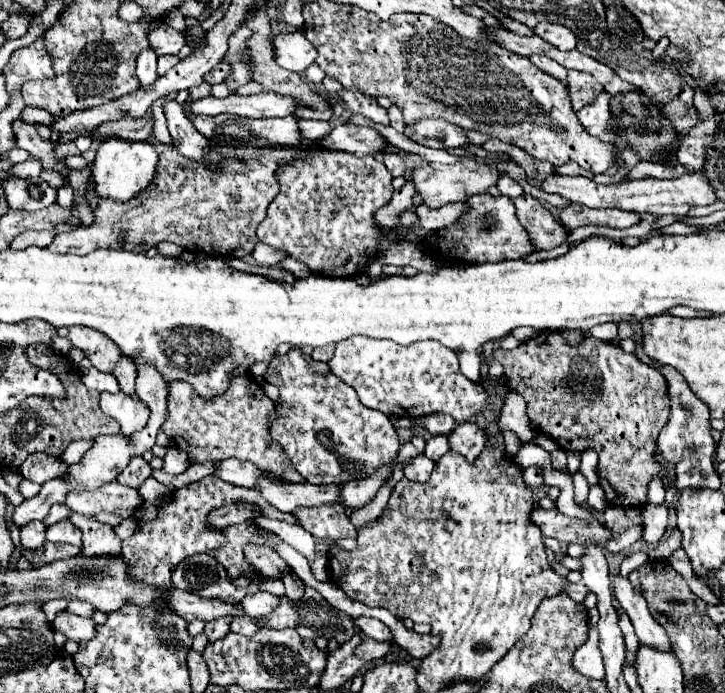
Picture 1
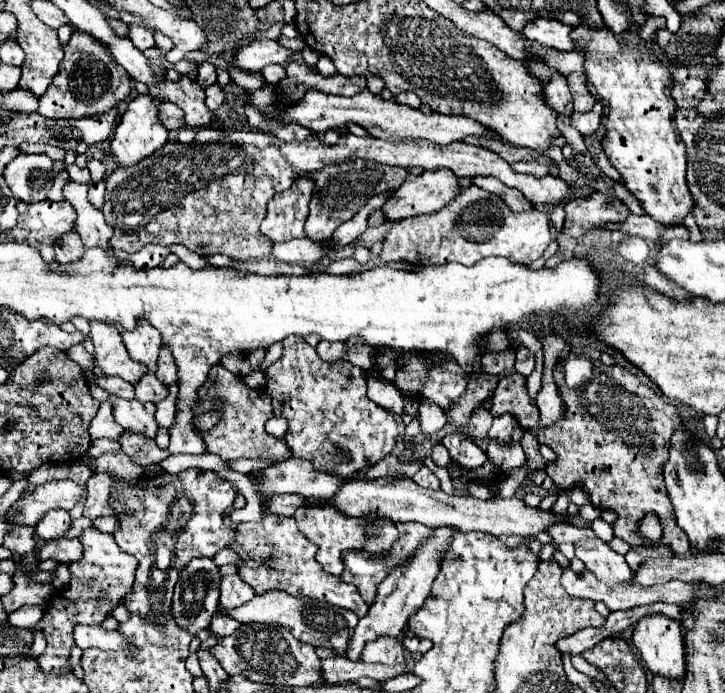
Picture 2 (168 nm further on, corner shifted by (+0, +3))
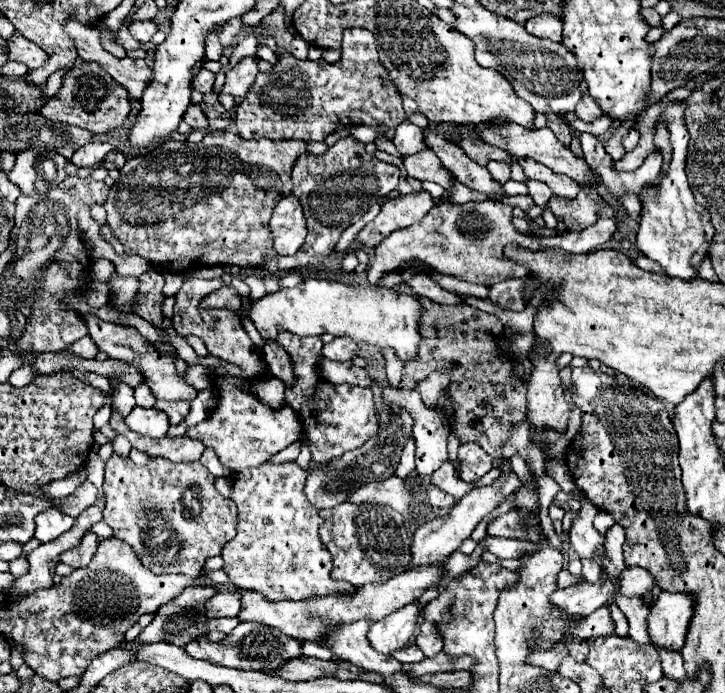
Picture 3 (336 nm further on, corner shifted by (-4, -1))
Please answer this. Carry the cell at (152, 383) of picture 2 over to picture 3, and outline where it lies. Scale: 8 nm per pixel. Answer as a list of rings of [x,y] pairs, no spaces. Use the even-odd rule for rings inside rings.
[[[158,400],[158,402],[156,402],[156,408],[164,410],[164,412],[168,414],[168,418],[170,418],[170,424],[176,426],[176,424],[180,424],[180,422],[184,420],[184,416],[188,414],[190,402],[184,402],[184,400],[178,400],[178,402],[162,402],[162,400]]]

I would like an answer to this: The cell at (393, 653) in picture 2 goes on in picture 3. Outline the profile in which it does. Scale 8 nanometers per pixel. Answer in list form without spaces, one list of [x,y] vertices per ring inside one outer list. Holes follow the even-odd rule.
[[[412,602],[400,610],[394,610],[384,620],[374,622],[368,632],[372,648],[378,650],[380,654],[392,654],[394,650],[402,650],[418,632],[416,618],[418,618],[418,602]]]

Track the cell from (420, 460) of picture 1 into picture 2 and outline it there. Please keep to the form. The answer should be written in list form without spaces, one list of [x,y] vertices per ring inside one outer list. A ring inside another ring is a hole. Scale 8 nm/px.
[[[422,466],[422,468],[412,476],[412,480],[414,480],[418,486],[422,486],[422,488],[440,490],[440,480],[438,480],[436,474],[434,474],[430,468],[426,468],[426,466]]]

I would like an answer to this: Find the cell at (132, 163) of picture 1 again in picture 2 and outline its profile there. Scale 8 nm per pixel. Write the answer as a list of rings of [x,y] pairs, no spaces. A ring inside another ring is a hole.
[[[136,96],[128,102],[112,138],[112,158],[120,162],[120,166],[132,166],[142,158],[150,156],[156,148],[160,148],[168,140],[168,130],[160,122],[160,108],[154,104],[152,96]]]

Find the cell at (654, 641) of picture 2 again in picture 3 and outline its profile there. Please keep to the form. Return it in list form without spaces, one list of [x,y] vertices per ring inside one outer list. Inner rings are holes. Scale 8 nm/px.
[[[662,592],[648,616],[648,634],[654,646],[680,652],[692,616],[692,600],[688,596]]]

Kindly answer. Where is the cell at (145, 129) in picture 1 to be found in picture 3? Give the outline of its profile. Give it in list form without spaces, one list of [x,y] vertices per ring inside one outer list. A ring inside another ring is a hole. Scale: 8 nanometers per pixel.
[[[190,104],[190,106],[188,106],[188,110],[186,110],[186,114],[184,114],[184,122],[190,124],[192,128],[196,128],[196,130],[204,130],[204,128],[208,126],[204,112],[202,112],[196,104]]]

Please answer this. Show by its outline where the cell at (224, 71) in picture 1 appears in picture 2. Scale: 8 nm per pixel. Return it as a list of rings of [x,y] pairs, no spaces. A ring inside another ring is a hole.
[[[202,62],[202,64],[198,66],[198,80],[196,80],[196,82],[198,82],[202,88],[216,84],[216,70],[214,70],[214,66],[212,66],[210,62]]]

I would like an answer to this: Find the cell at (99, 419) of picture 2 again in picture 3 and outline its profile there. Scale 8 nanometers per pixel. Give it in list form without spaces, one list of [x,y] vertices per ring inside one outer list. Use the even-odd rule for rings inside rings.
[[[118,384],[116,386],[116,392],[114,392],[114,410],[122,416],[128,416],[130,412],[132,412],[132,408],[134,408],[134,396],[132,396],[132,386],[128,386],[128,384]]]

